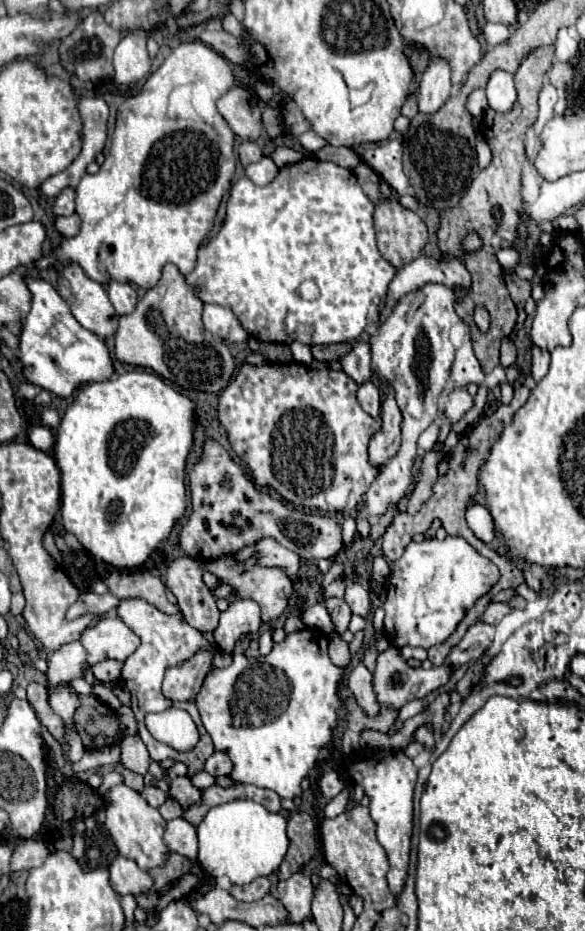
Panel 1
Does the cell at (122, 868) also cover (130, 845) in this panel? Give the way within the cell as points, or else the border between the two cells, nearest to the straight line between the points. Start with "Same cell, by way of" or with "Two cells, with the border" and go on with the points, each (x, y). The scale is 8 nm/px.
Two cells, with the border (120, 855), (124, 856), (125, 858), (128, 858), (129, 860), (134, 860), (137, 863), (137, 866), (140, 866), (143, 870), (148, 871)

